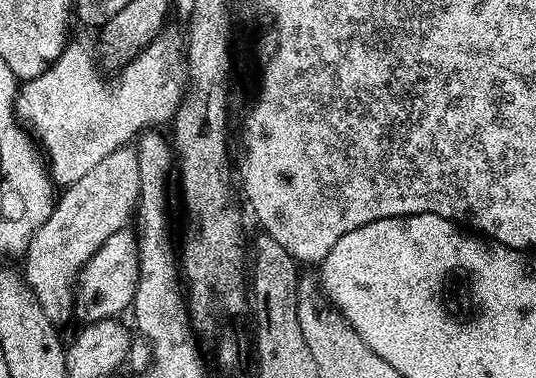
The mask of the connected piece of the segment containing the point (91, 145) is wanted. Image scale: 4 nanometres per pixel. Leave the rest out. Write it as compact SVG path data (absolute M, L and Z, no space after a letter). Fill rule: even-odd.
M71 41L62 55L43 74L21 83L16 99L17 117L25 123L40 146L42 141L41 149L48 163L48 174L59 187L67 188L76 184L109 153L133 143L139 135L151 128L162 128L158 126L165 122L167 125L173 119L184 98L184 66L172 55L162 55L158 49L157 45L146 47L142 53L134 55L125 63L126 67L119 78L105 82L89 48Z

